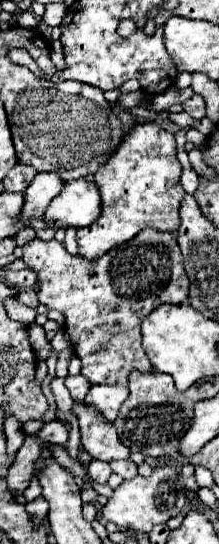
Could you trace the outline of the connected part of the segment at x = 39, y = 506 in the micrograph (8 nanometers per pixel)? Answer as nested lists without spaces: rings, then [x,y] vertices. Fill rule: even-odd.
[[[38,496],[36,500],[32,500],[32,502],[26,504],[26,510],[30,512],[32,518],[46,520],[46,516],[48,516],[48,502],[44,500],[44,496]]]

